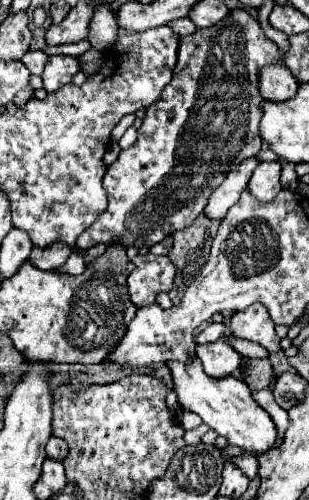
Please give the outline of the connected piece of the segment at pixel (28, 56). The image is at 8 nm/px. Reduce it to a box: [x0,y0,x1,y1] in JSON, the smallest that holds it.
[22,50,48,76]

